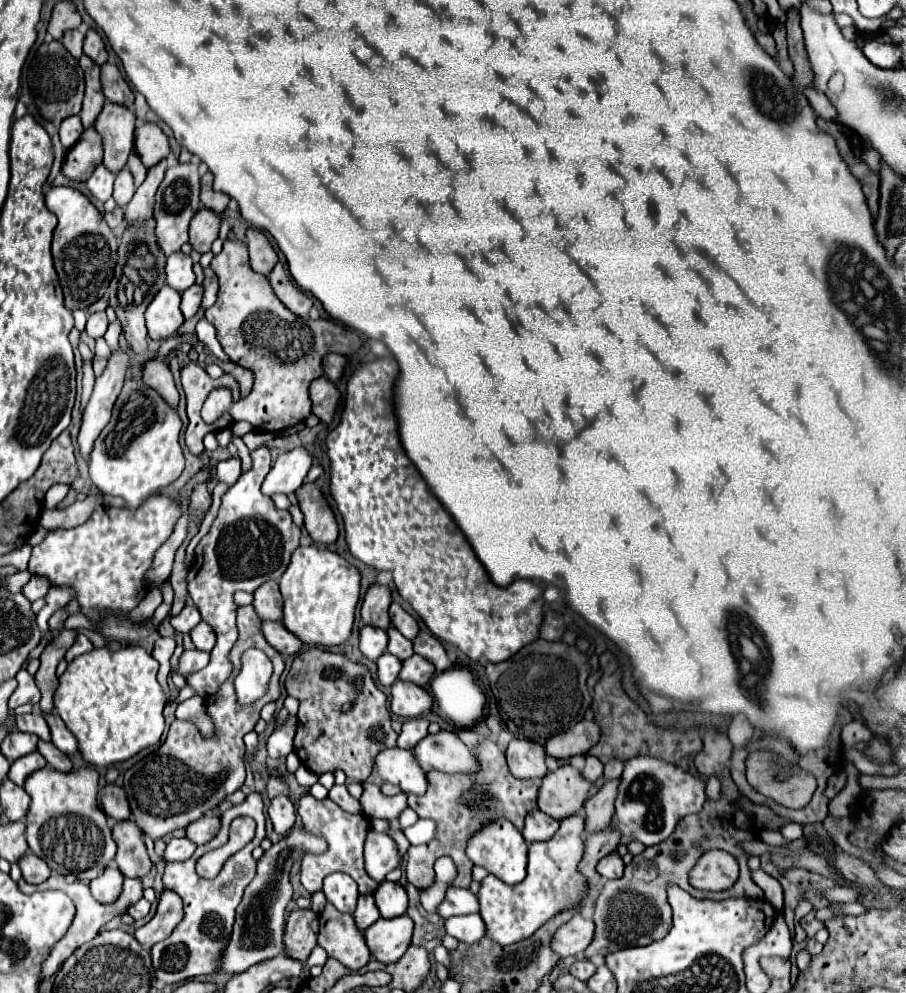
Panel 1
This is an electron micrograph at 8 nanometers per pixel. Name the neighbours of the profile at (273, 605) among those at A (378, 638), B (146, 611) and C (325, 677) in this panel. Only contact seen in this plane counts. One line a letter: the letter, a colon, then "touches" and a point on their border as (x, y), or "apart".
A: apart
B: apart
C: apart

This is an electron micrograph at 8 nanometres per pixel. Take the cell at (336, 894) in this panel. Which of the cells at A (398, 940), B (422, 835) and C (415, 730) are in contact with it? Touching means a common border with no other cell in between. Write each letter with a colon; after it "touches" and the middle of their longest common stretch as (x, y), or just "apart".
A: apart
B: apart
C: apart

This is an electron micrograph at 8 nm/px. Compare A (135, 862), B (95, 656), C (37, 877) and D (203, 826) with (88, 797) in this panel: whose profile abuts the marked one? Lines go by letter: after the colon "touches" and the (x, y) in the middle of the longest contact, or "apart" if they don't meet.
A: touches (113, 841)
B: touches (93, 766)
C: touches (41, 859)
D: apart

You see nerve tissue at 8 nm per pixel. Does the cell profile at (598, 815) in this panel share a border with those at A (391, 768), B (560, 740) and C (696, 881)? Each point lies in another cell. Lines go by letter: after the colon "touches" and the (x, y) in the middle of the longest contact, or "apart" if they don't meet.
A: apart
B: apart
C: apart

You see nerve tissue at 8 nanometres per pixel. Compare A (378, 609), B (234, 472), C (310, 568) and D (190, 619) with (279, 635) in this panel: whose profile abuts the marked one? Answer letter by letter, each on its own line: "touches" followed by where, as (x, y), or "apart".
A: apart
B: apart
C: touches (290, 632)
D: apart

